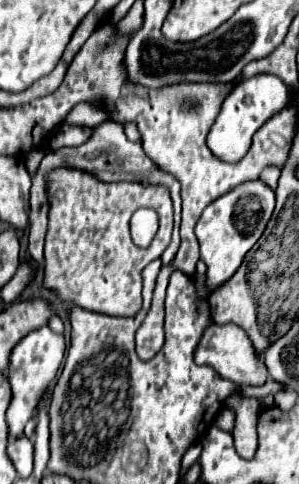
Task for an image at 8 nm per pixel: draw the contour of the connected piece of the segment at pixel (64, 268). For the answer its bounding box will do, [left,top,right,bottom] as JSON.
[44,167,172,317]

